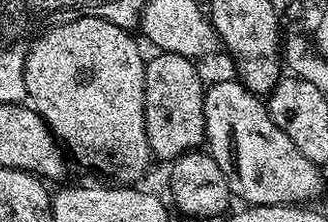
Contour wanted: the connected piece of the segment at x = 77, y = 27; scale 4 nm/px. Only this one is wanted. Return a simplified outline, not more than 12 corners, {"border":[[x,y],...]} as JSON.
{"border":[[70,19],[26,48],[27,99],[74,162],[146,173],[145,55]]}

